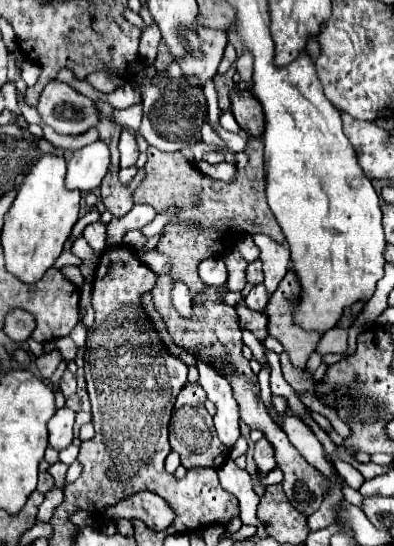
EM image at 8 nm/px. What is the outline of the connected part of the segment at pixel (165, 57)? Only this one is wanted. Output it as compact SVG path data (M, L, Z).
M160 41L160 45L158 45L158 55L156 55L156 59L154 59L154 67L156 67L156 71L160 73L166 65L170 65L170 63L174 63L174 55L166 49L166 43L164 41Z

